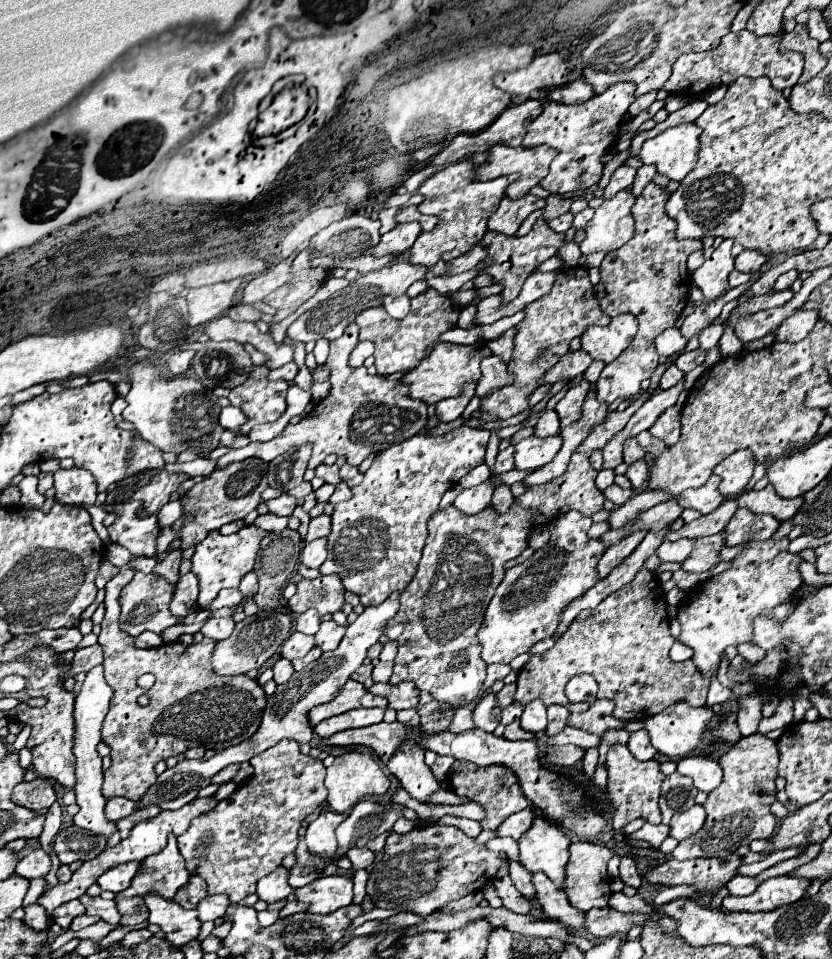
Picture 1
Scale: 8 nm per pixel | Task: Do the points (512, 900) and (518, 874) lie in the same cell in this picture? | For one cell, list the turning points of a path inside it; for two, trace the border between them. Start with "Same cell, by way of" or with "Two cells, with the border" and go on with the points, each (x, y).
Two cells, with the border (508, 863), (509, 876), (510, 879), (513, 881), (514, 887), (516, 887), (516, 889), (524, 897), (528, 898)

